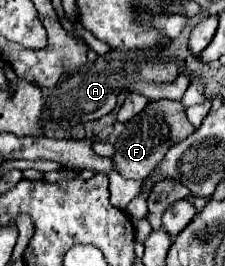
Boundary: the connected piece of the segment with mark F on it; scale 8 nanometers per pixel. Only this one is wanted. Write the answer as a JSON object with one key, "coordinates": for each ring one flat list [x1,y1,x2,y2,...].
{"coordinates":[[170,99,150,101,140,115,136,115,134,119,130,119,126,123,126,131,116,141,114,163,116,163,118,173,128,179,142,181,156,169,156,165,164,159,164,155,168,153,168,149,172,145,184,141,184,137,188,137,192,133,194,133,194,127,186,119,186,113,184,113,180,101,170,101]]}

